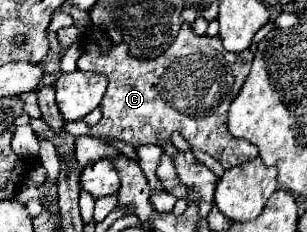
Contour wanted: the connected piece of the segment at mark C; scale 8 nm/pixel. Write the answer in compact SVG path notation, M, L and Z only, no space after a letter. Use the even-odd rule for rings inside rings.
M187 22L181 24L177 40L173 40L167 52L157 60L131 58L125 42L111 42L111 38L97 26L87 28L79 38L83 52L77 60L77 68L103 72L109 78L107 92L99 106L103 116L95 126L91 126L89 136L103 142L121 140L139 148L143 144L167 144L171 142L171 134L179 132L193 148L219 160L225 170L259 154L257 146L233 138L227 130L227 108L249 74L253 52L227 52L219 36L195 36Z

